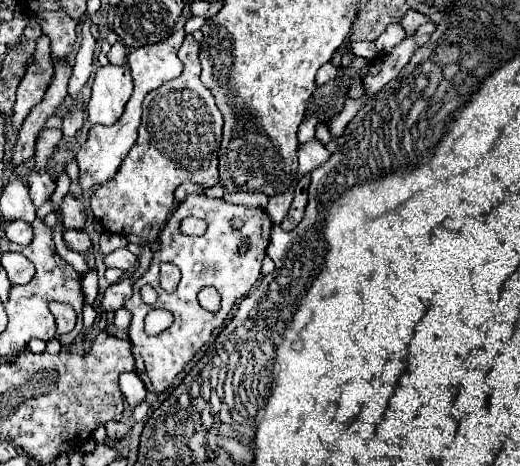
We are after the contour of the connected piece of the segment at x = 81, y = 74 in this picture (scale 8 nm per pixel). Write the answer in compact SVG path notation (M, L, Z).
M87 18L87 20L83 22L83 30L81 30L81 34L83 34L83 42L81 42L81 48L79 48L77 56L75 56L73 76L71 76L71 80L69 80L69 96L71 96L71 98L77 98L79 90L87 84L87 80L89 80L91 72L93 72L95 38L93 38L91 32L89 32L91 24L93 24L91 18Z

